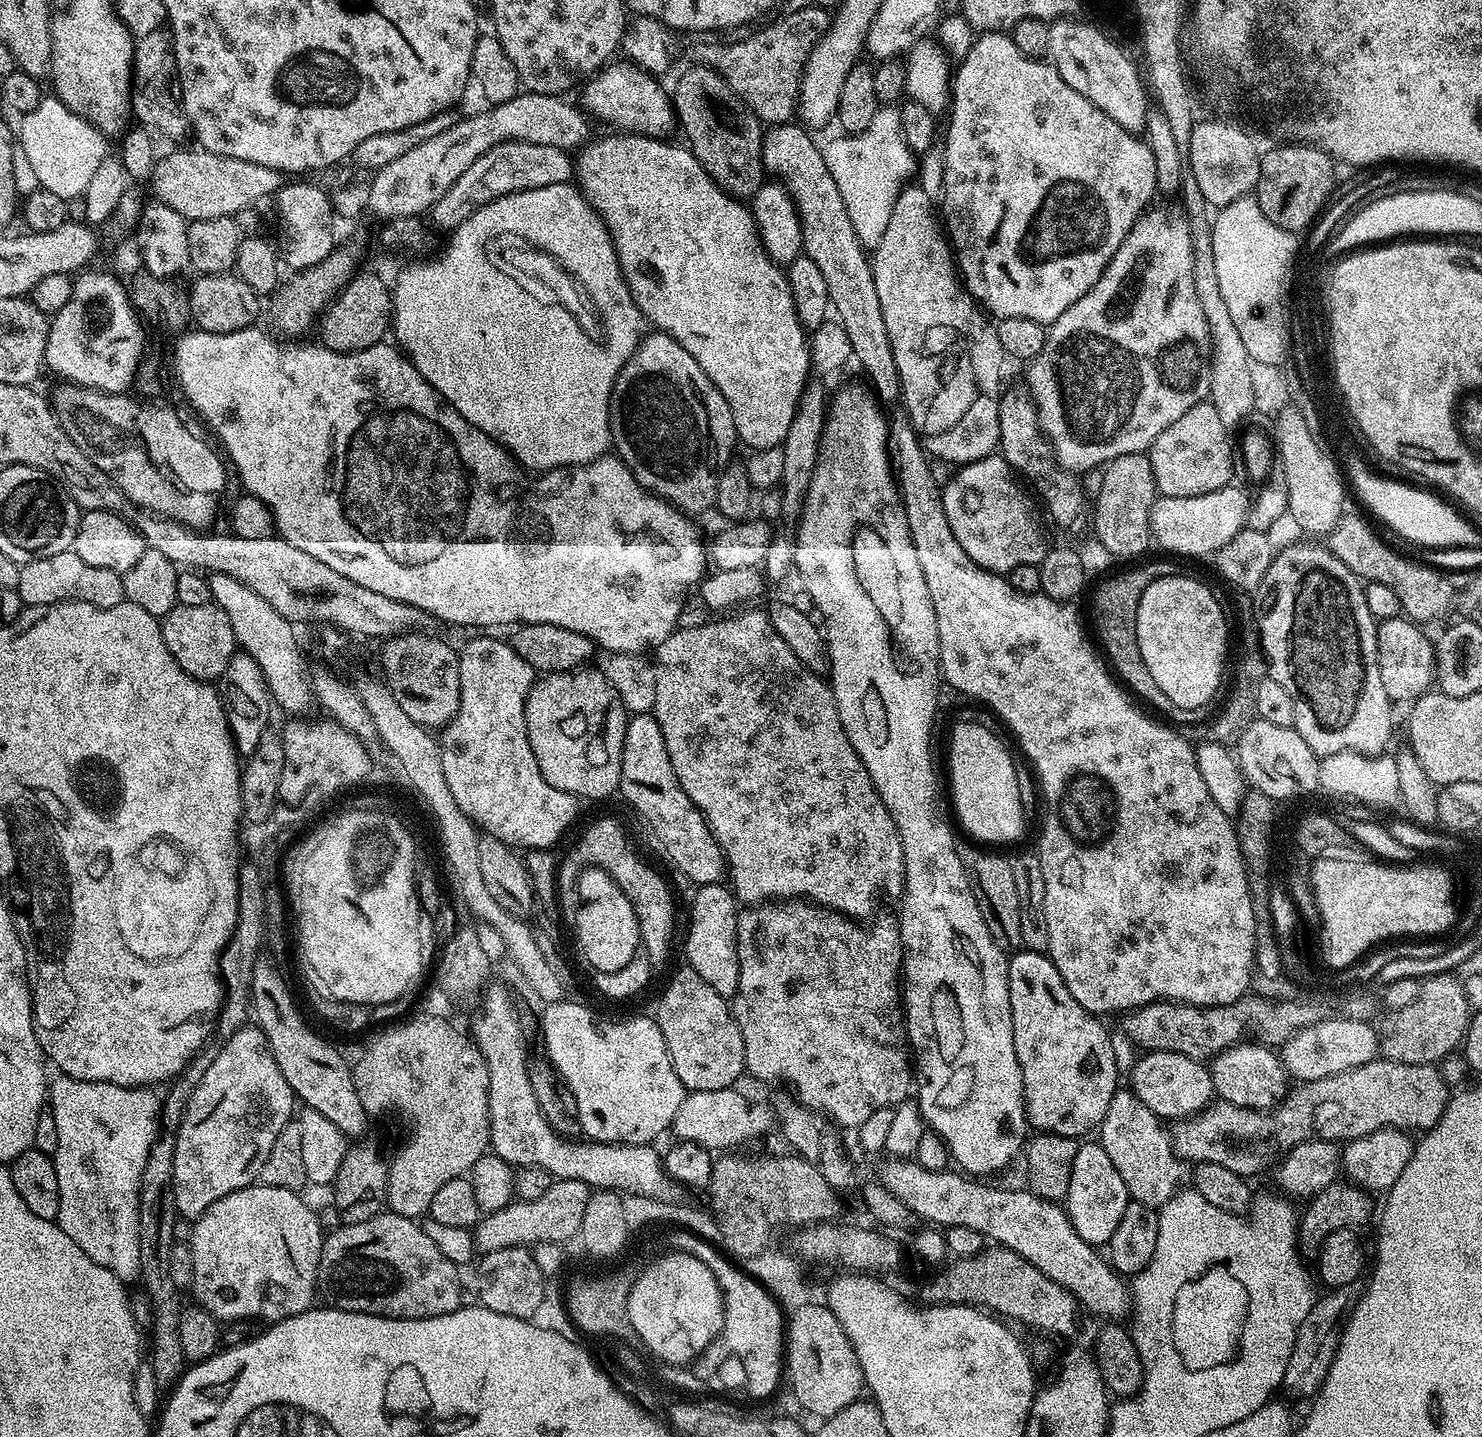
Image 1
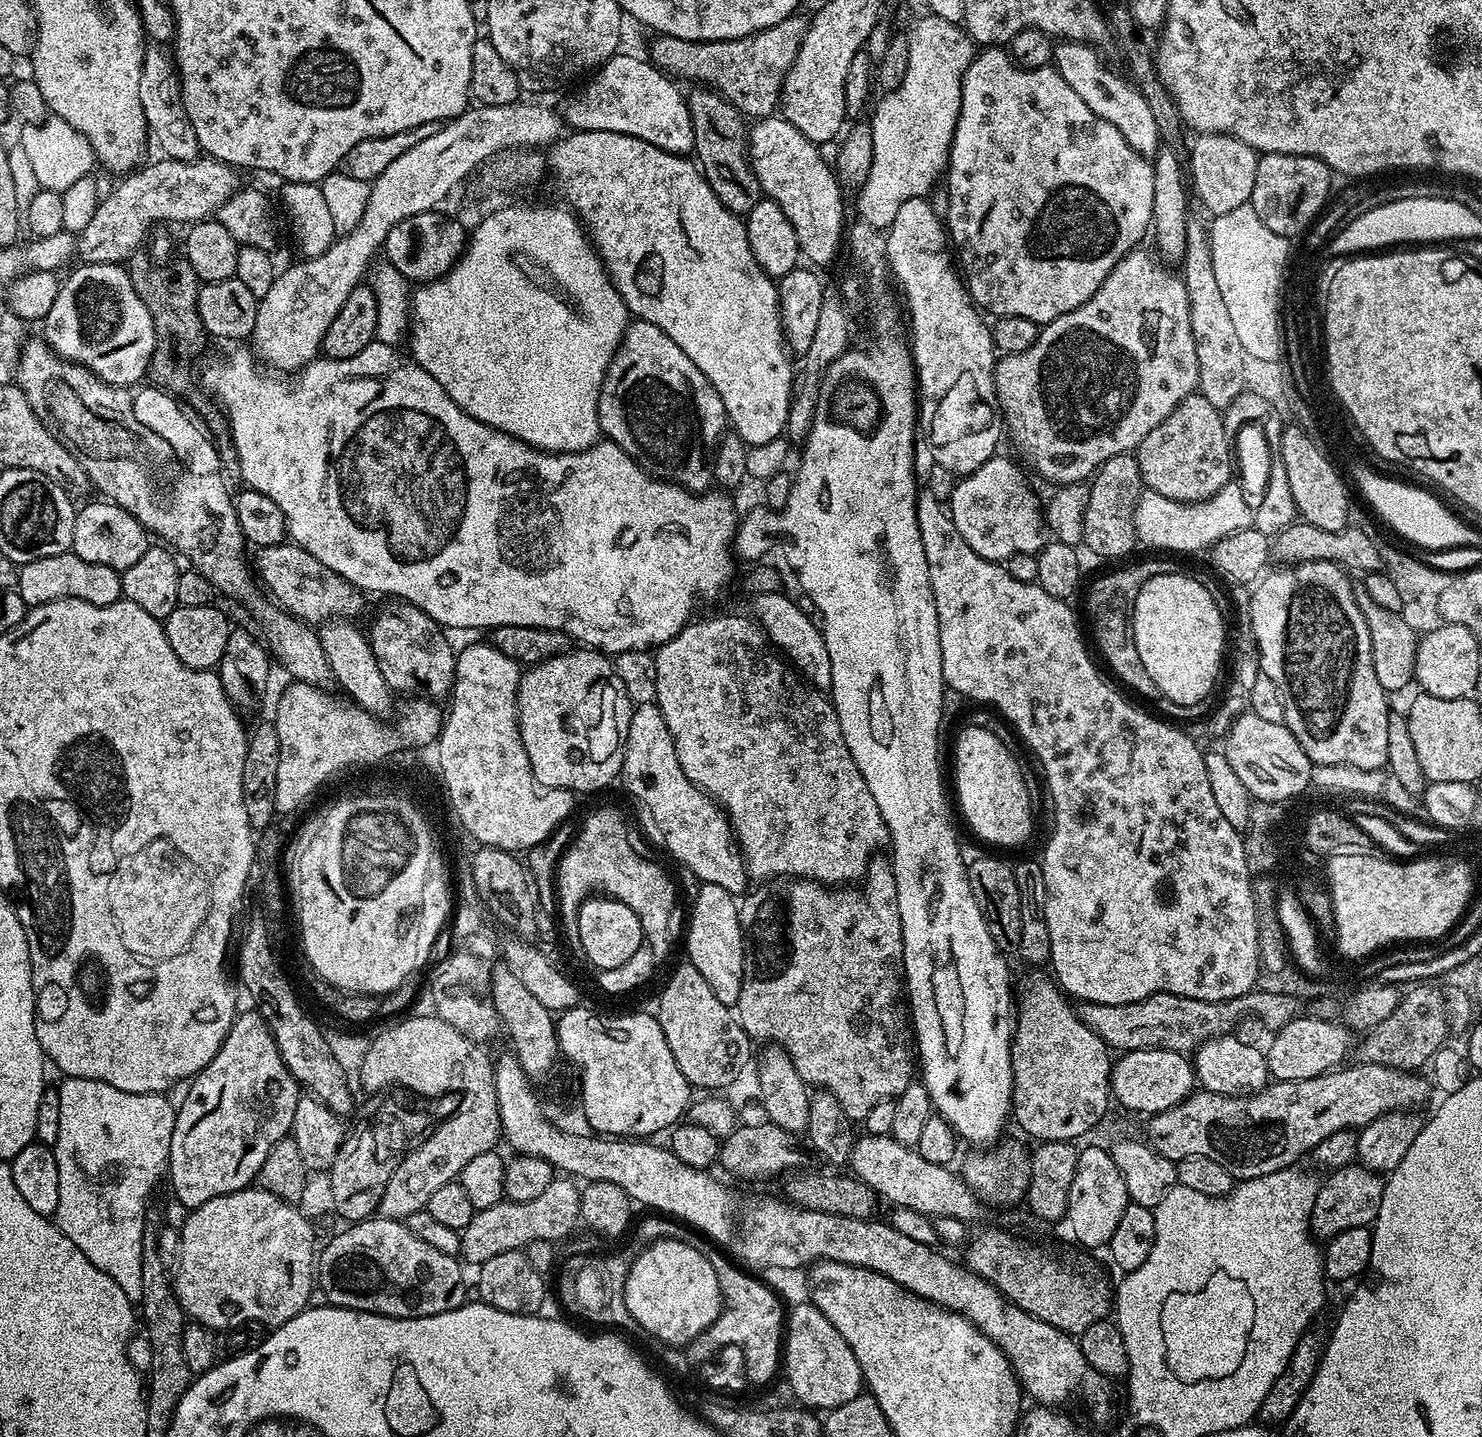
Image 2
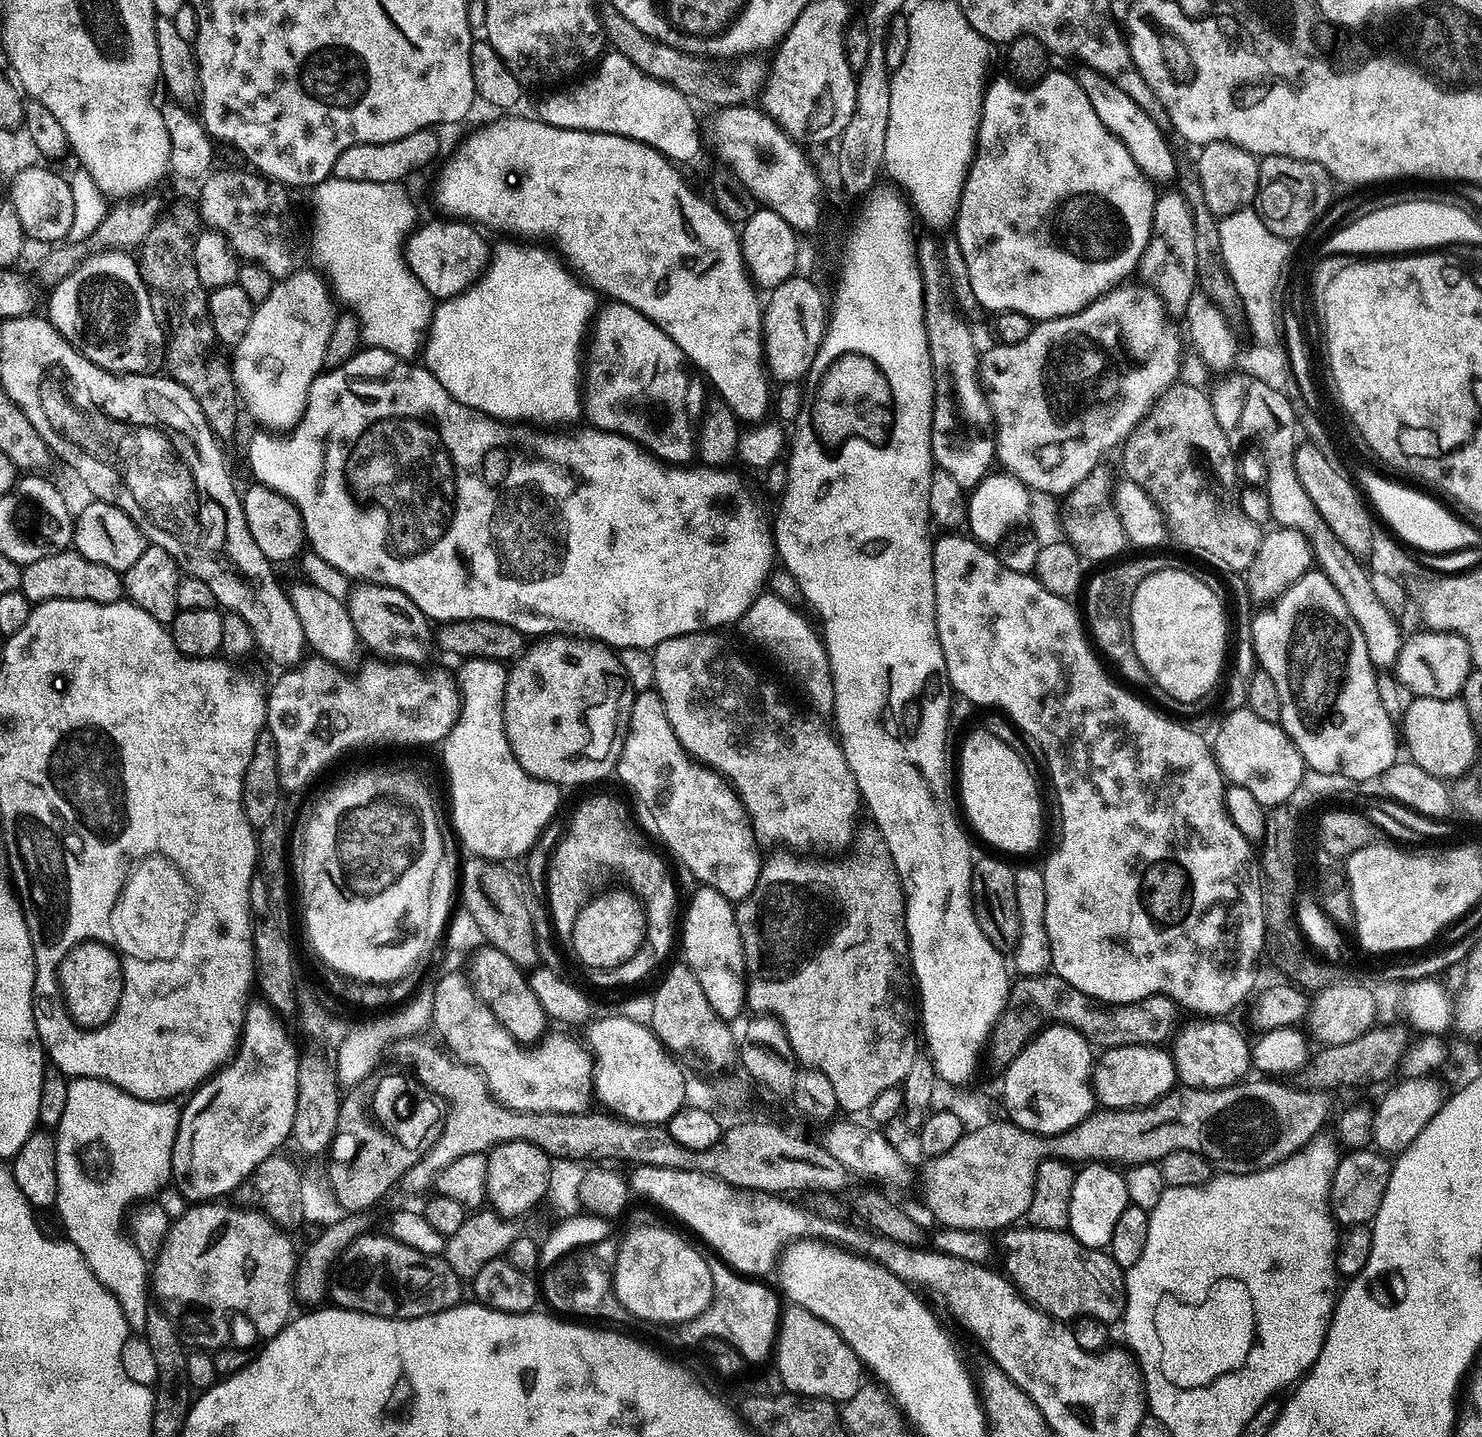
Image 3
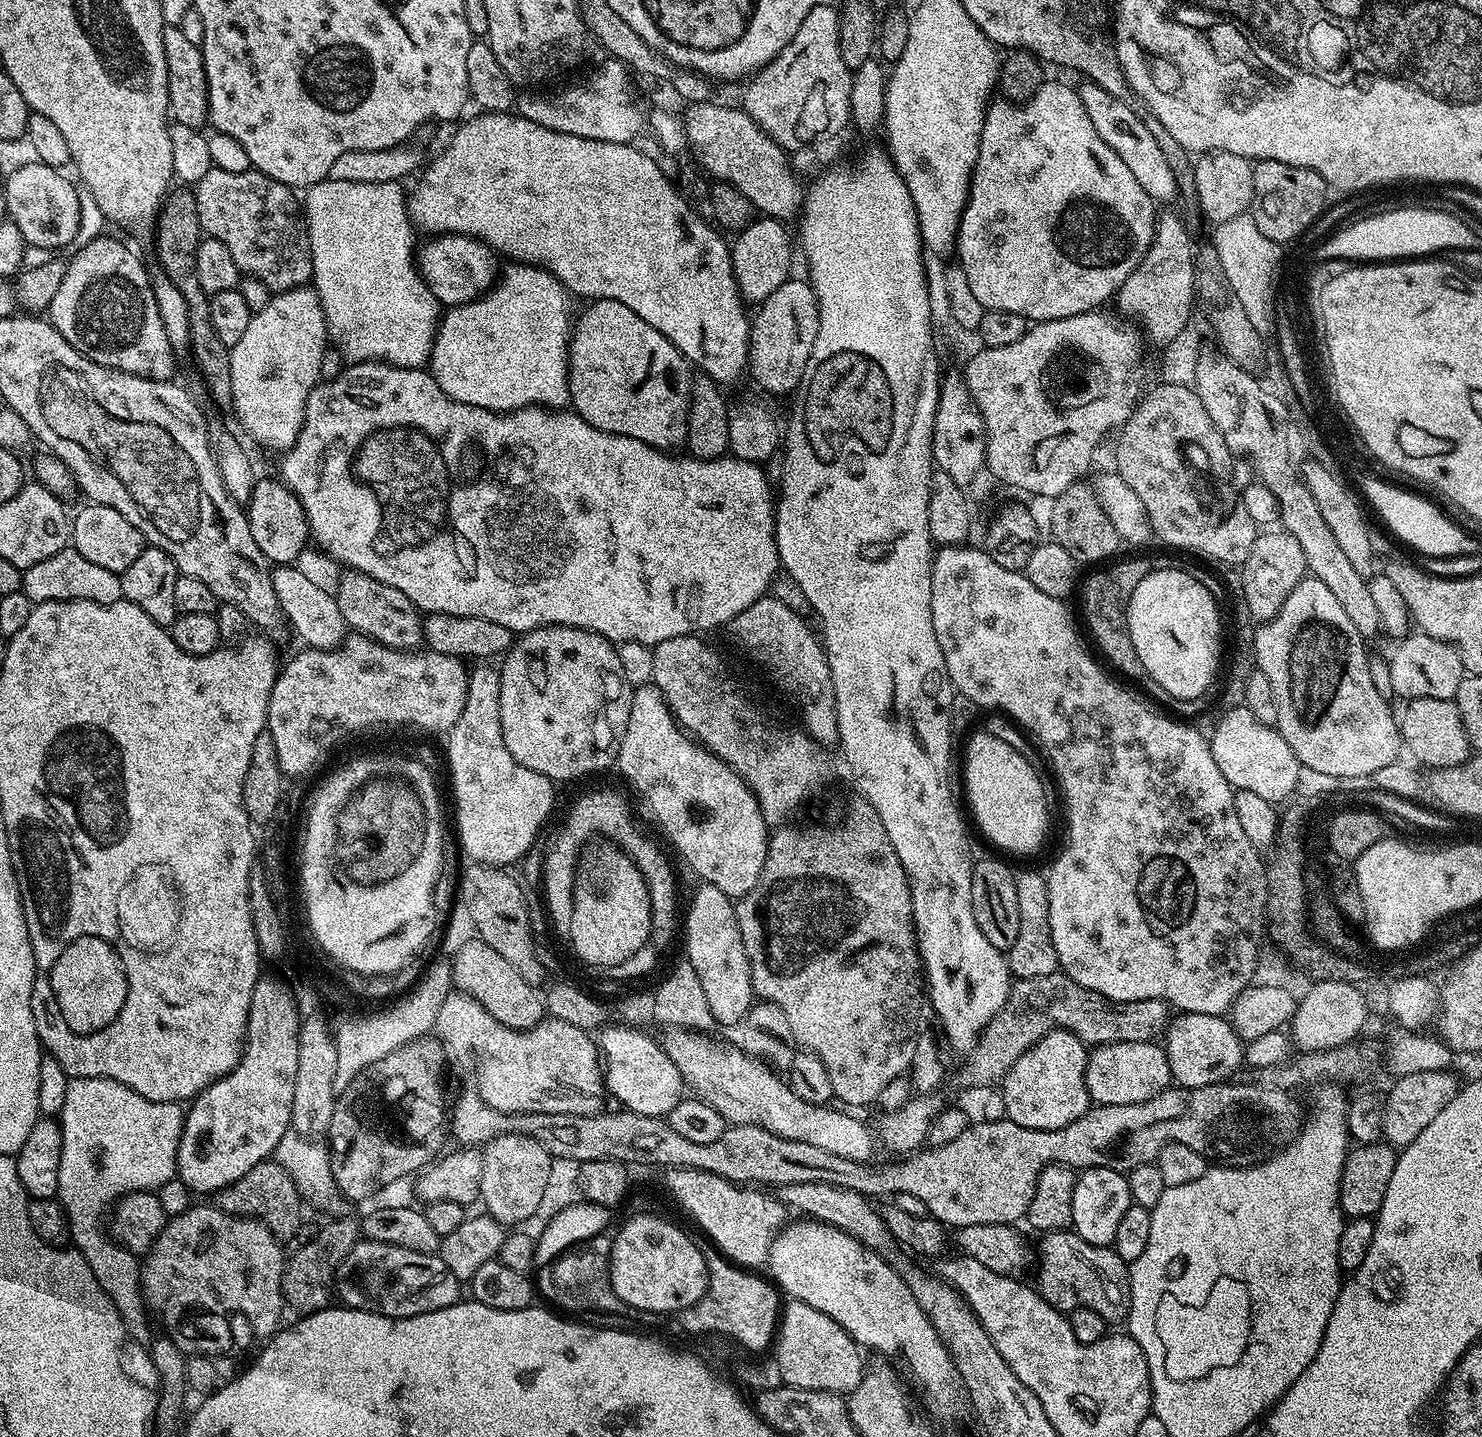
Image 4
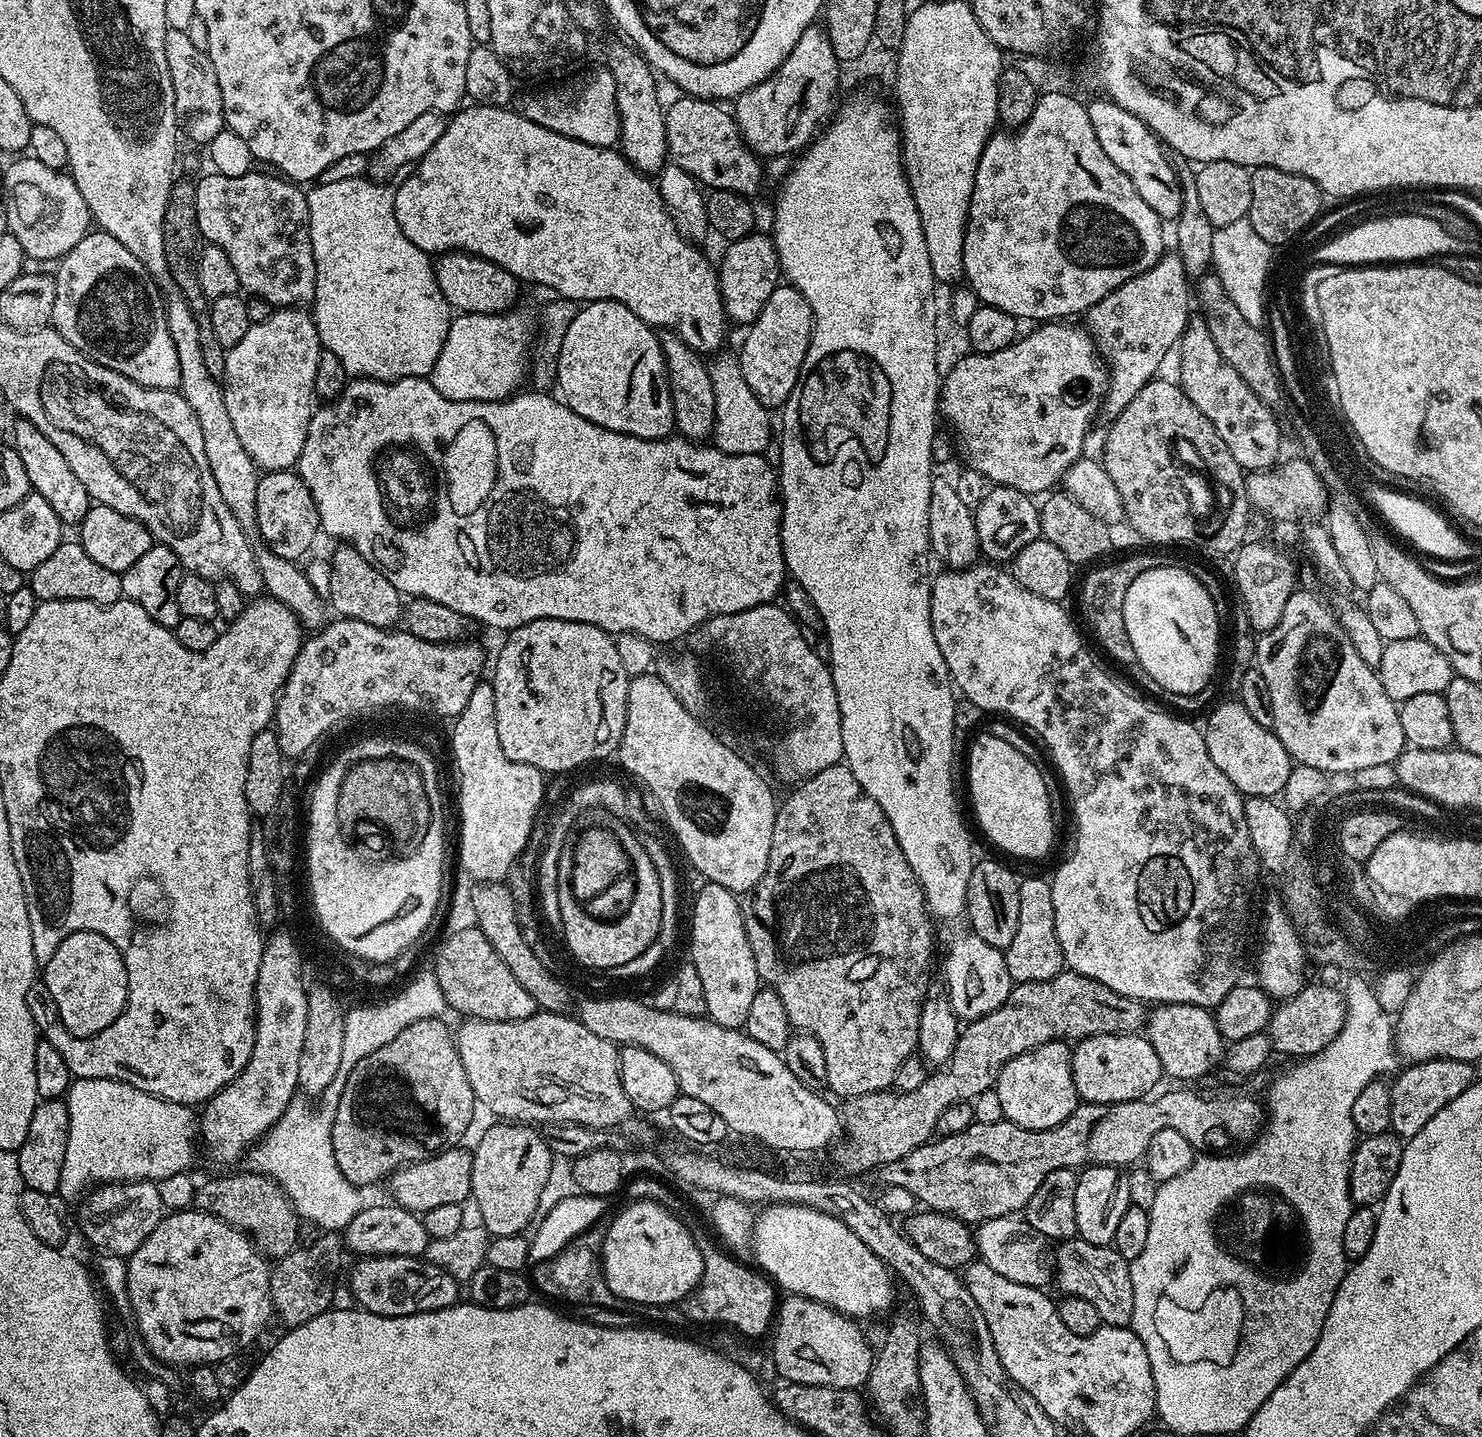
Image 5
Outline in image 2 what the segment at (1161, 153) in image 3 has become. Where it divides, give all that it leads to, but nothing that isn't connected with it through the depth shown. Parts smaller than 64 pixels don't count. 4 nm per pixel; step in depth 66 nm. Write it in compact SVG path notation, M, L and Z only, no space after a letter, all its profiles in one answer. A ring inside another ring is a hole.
M1065 40L1055 45L1054 67L1062 78L1066 78L1066 86L1070 86L1070 90L1074 90L1074 94L1078 94L1078 98L1082 98L1086 106L1098 114L1098 118L1114 125L1135 152L1149 158L1155 157L1162 147L1162 127L1154 120L1149 103L1131 79L1123 76L1123 80L1118 73L1111 72L1096 52L1099 51L1093 45Z

